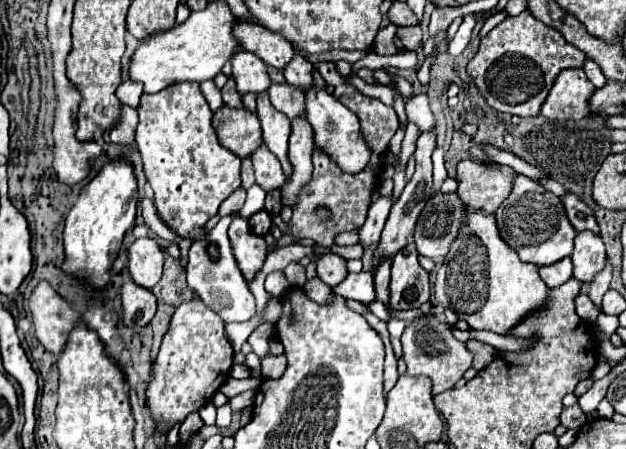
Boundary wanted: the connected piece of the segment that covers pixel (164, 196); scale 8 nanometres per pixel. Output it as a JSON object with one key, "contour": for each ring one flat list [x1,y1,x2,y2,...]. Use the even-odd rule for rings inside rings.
{"contour":[[177,83,159,93,143,93,137,125,137,147,143,157,145,175,155,191,159,217,181,237,203,239,205,223,219,205,241,185,241,159,225,149,212,126,209,109,199,83]]}

